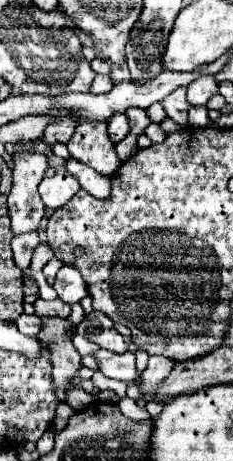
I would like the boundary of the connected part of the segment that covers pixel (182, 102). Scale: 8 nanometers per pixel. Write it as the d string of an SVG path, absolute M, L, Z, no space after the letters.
M181 86L177 90L173 90L165 100L163 100L163 108L167 112L167 116L177 122L179 126L187 126L187 110L189 110L189 102L187 102L187 88Z

